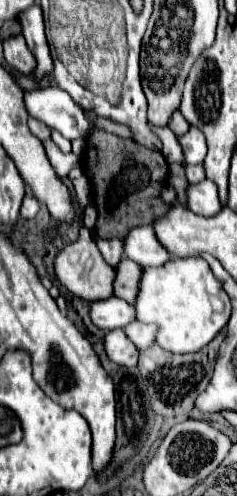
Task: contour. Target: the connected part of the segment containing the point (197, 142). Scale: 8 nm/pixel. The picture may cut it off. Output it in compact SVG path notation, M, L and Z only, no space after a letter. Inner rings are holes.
M191 126L187 134L179 136L179 144L183 148L185 164L201 164L205 160L207 144L205 144L205 136L203 136L203 132L199 128Z

